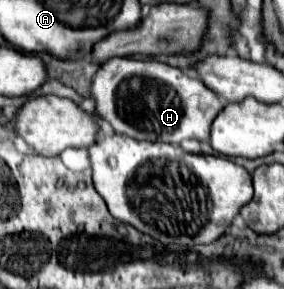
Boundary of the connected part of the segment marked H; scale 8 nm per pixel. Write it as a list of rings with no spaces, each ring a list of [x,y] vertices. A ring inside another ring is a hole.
[[[115,57],[97,71],[91,95],[97,101],[97,113],[109,121],[115,133],[137,141],[161,141],[179,145],[183,139],[209,141],[211,121],[223,109],[219,97],[199,79],[187,77],[181,69],[155,59],[137,61]]]

